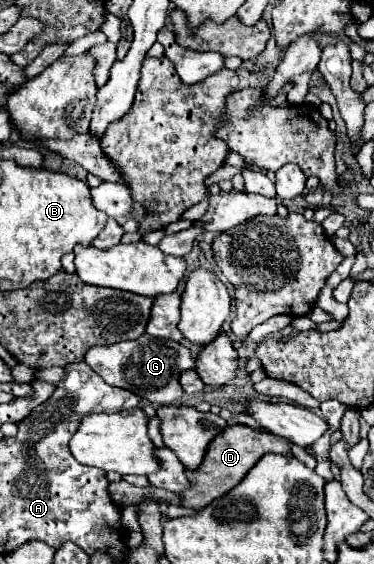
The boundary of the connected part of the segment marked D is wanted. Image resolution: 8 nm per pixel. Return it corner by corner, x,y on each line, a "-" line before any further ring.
232,424
232,426
224,428
210,442
210,448
206,450
206,460
202,460
202,468
186,470
190,488
180,494
180,500
182,500
180,504
184,508
194,508
194,510
208,506
212,500
216,500
218,496
224,496
230,488
234,488
266,452
278,452
284,456
292,456
290,446
292,444
288,440
282,440
280,436
276,436
272,432
256,432
256,430
250,430
248,426
240,426
240,424

